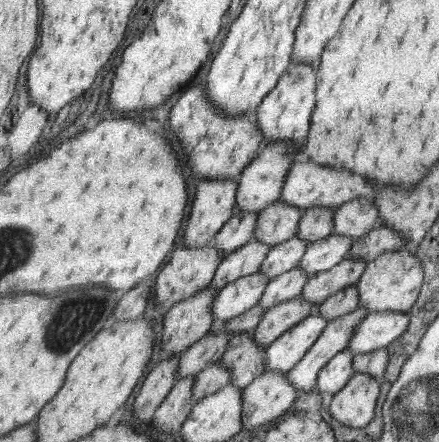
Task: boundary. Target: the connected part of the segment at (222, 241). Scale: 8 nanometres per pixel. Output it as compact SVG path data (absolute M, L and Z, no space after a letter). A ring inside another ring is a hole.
M238 209L235 216L215 236L215 246L225 255L224 258L235 250L246 246L254 238L258 215L258 212Z

